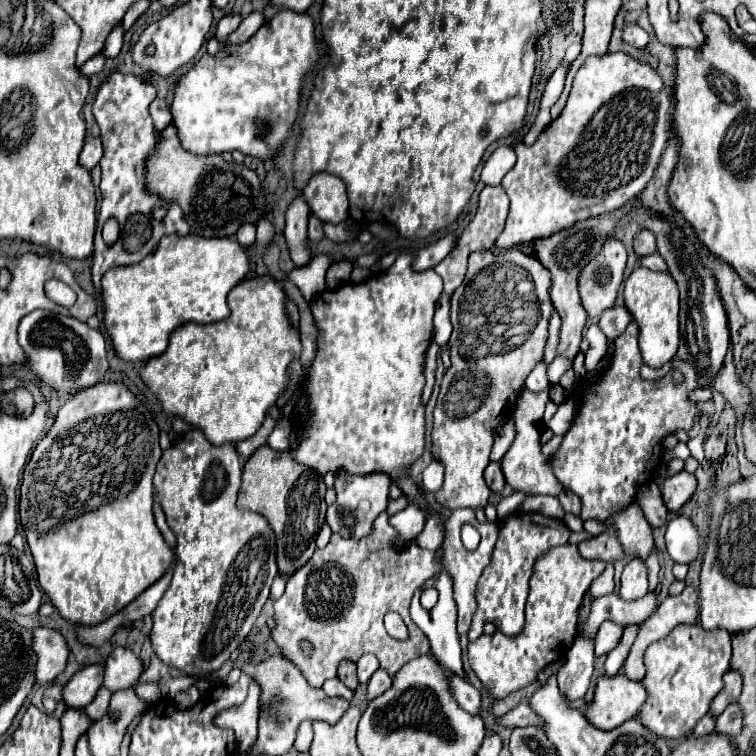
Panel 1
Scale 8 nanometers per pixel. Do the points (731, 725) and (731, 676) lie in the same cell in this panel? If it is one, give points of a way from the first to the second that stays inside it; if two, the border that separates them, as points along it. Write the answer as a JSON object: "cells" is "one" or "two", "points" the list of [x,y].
{"cells":"two","points":[[715,718],[718,717],[718,715],[721,715],[724,712],[724,709],[728,707],[728,705],[738,702]]}

